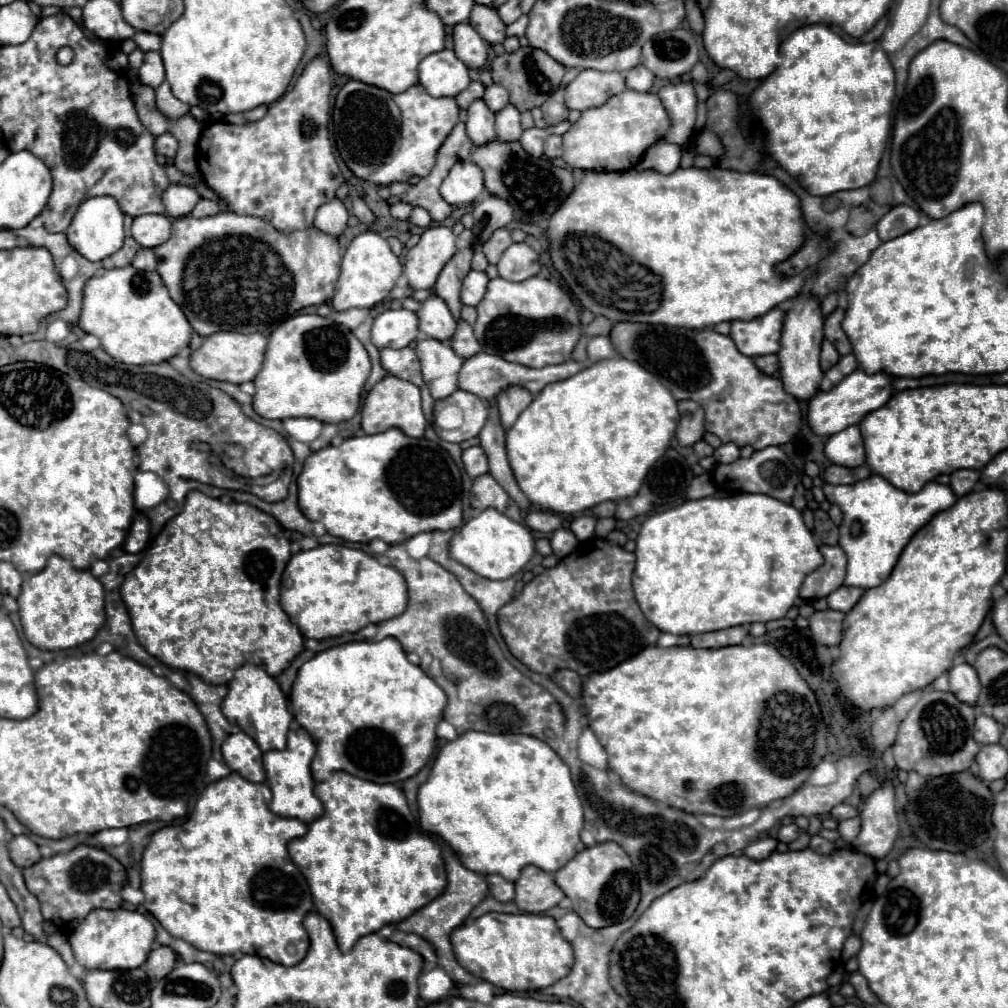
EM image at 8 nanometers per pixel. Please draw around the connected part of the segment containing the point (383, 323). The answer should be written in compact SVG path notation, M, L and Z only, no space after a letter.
M388 309L374 319L372 343L378 349L402 349L418 337L418 315L410 309Z

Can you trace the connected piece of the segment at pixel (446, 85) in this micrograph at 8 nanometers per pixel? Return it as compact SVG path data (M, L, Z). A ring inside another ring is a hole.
M448 49L422 59L418 71L420 85L424 85L432 97L454 97L470 83L468 67Z

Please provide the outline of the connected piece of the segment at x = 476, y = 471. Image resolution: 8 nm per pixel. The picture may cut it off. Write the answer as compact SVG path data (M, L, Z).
M468 447L462 455L462 461L464 461L466 473L470 475L470 479L476 479L488 473L488 457L482 447Z

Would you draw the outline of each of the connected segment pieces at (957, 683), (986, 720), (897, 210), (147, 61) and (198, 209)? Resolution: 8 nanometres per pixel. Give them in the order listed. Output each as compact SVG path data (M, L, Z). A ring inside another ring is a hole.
M958 663L948 671L948 677L950 677L950 691L954 693L954 697L974 707L980 695L980 681L974 667L968 663Z
M978 715L976 717L976 727L974 727L974 737L980 745L986 745L986 743L998 743L1000 739L1000 727L998 723L988 717L988 715Z
M896 205L878 221L876 231L882 241L890 241L894 237L900 237L900 235L916 229L918 221L920 221L918 209L914 209L910 205Z
M158 51L144 53L144 63L138 69L138 79L150 87L158 87L164 81L164 65Z
M202 199L192 209L192 217L208 217L208 215L216 215L216 213L220 213L220 205L216 201L210 201L210 199Z

